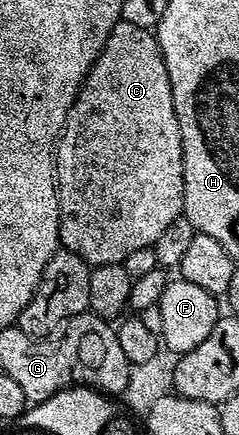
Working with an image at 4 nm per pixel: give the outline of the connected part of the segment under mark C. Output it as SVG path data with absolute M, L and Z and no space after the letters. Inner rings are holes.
M119 21L111 28L107 44L81 85L81 91L73 101L71 112L65 121L61 139L57 141L57 199L61 213L61 246L75 252L90 268L94 266L120 266L133 252L148 250L156 244L159 236L171 228L175 219L183 214L183 144L179 136L179 120L175 116L175 104L171 96L171 80L167 80L167 68L163 64L163 52L157 43L154 31L135 28L135 24Z

